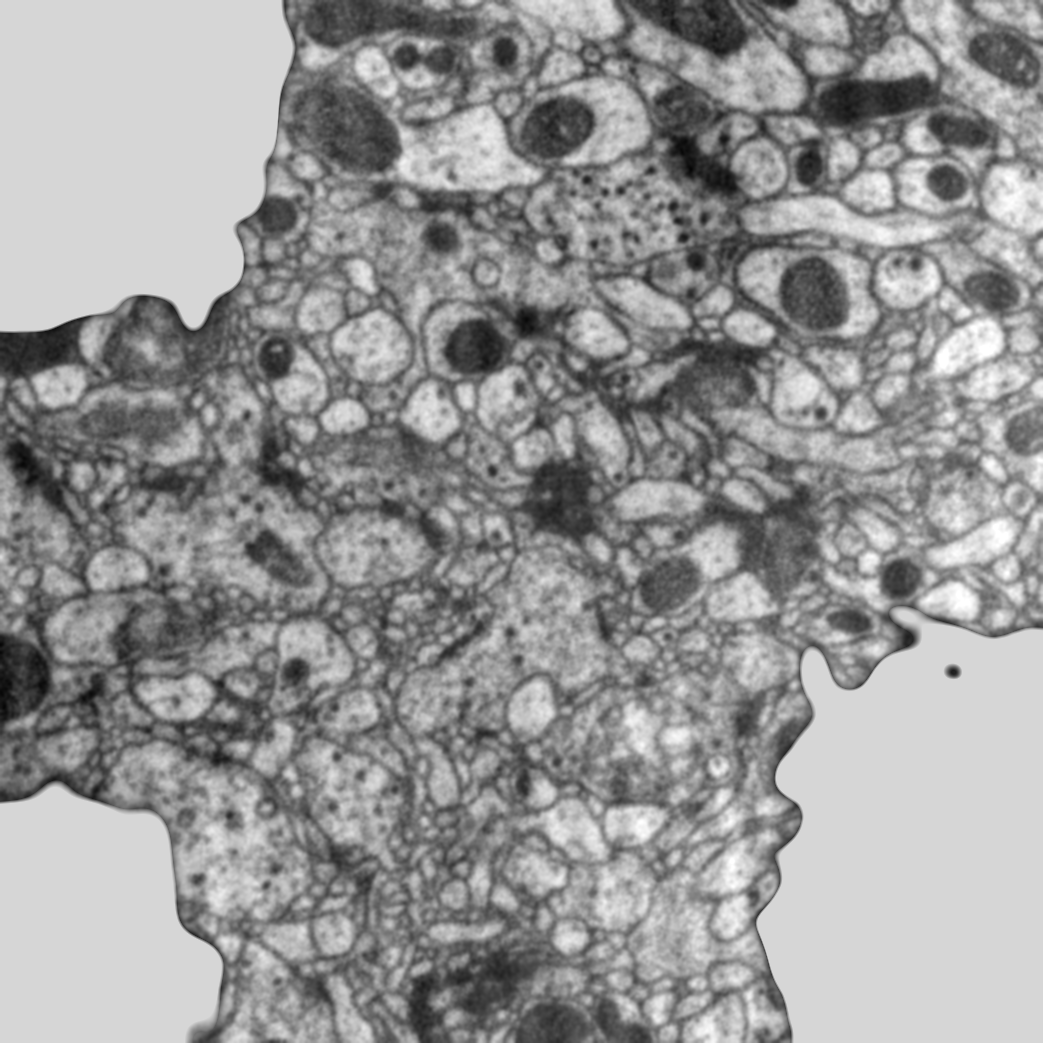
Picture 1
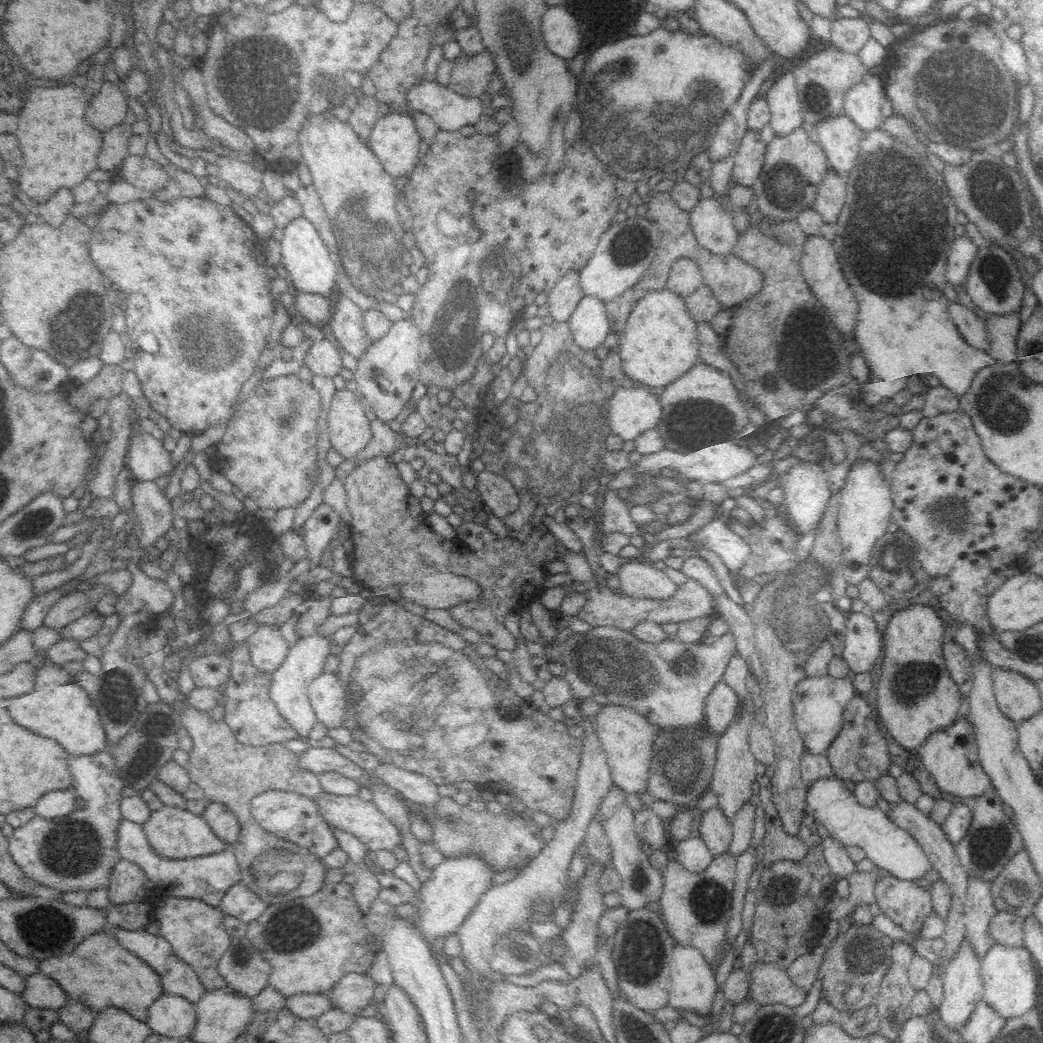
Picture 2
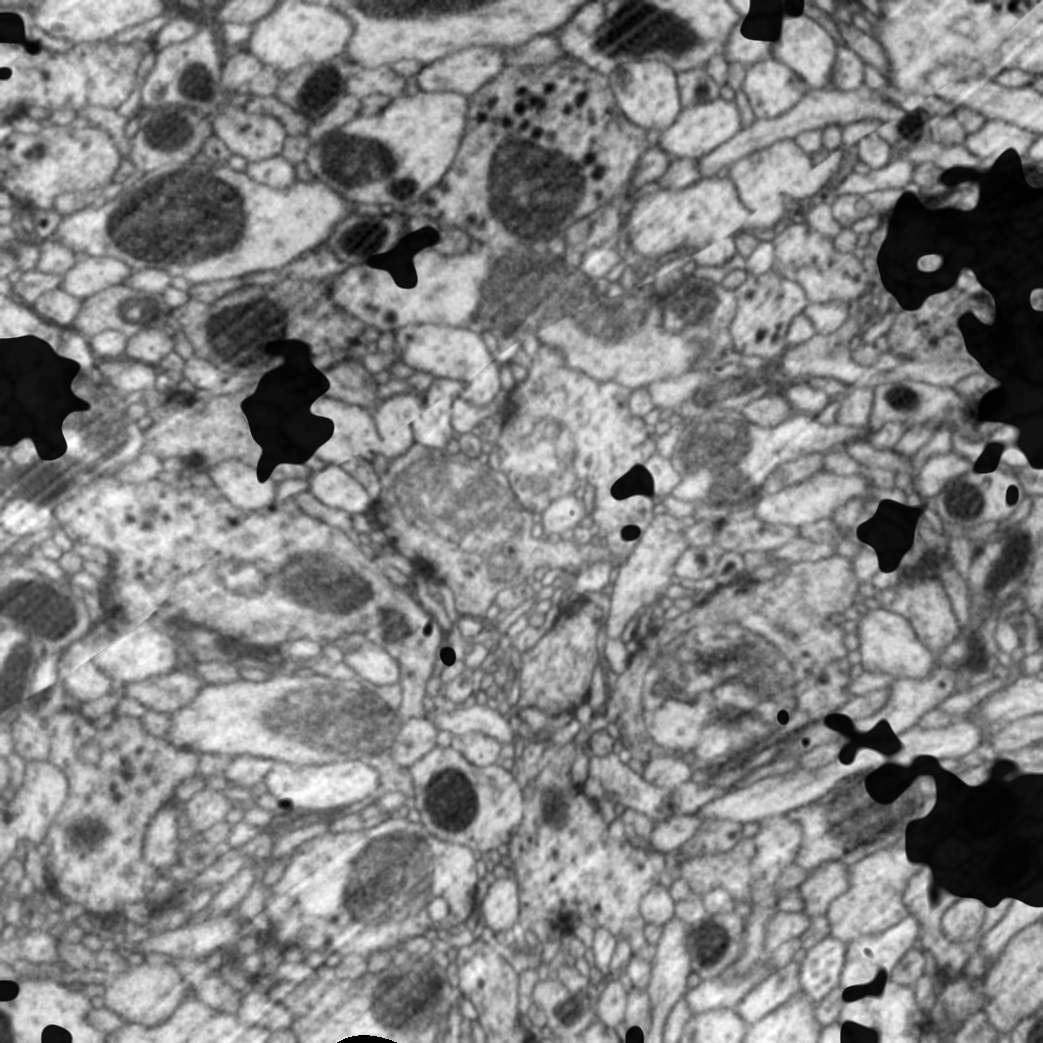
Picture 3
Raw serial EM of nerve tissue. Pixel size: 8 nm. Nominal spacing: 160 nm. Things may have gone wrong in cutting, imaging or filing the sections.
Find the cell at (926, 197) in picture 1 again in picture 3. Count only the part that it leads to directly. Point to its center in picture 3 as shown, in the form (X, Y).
(771, 88)

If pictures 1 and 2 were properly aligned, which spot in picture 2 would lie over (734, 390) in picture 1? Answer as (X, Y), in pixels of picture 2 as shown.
(803, 648)

